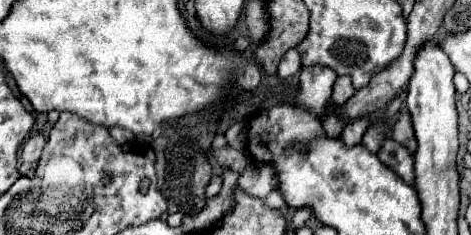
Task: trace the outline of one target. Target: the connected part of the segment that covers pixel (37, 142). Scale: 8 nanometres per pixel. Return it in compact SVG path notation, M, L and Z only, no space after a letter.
M41 133L33 135L31 139L27 139L23 143L23 149L21 149L21 159L25 163L33 163L41 157L41 151L43 151L43 145L45 145L45 137Z

